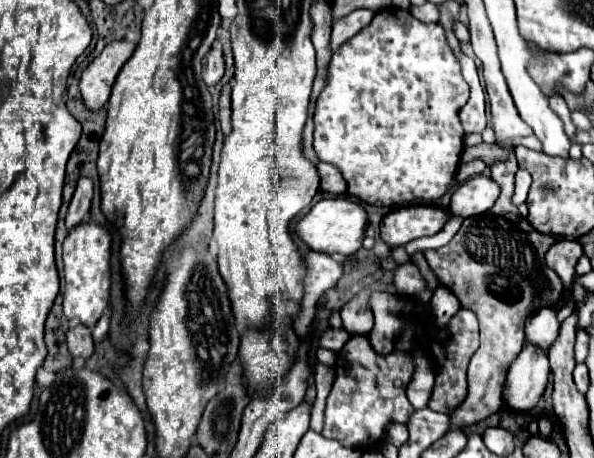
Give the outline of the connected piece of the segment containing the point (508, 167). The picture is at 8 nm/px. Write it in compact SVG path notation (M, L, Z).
M506 145L504 153L504 159L490 165L492 179L502 189L494 207L464 219L460 231L448 245L424 251L424 257L440 283L458 297L462 307L474 311L480 321L480 349L468 365L468 397L448 413L450 431L476 425L502 407L504 375L524 347L522 327L528 315L540 307L556 305L564 291L558 275L544 263L544 253L560 237L536 231L510 203L518 161L512 145Z

